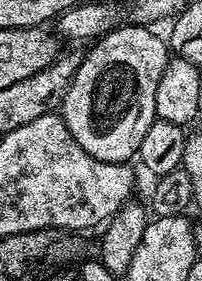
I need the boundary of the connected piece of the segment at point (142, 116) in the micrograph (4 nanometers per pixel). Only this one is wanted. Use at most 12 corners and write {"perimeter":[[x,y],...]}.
{"perimeter":[[126,24],[89,45],[60,105],[92,158],[125,164],[156,119],[168,44]]}

